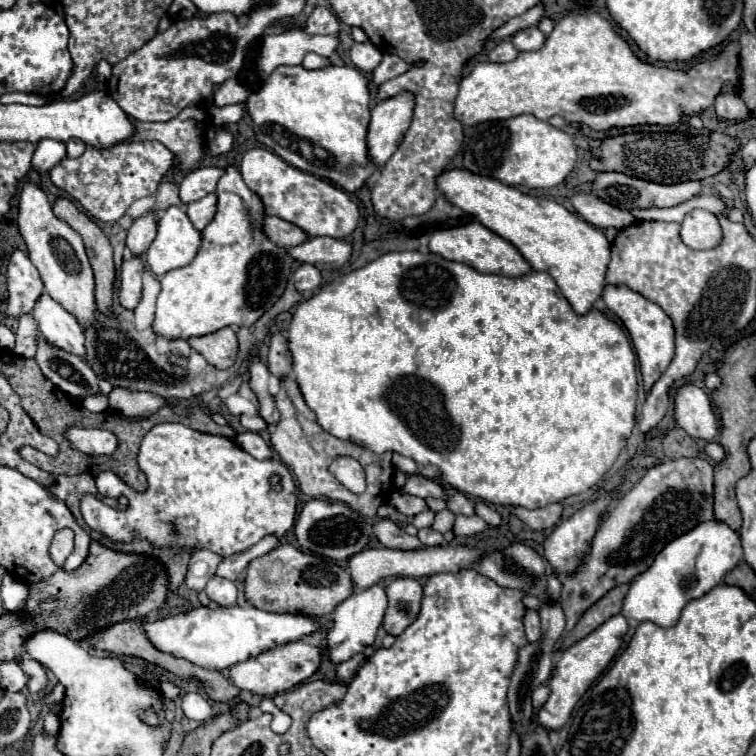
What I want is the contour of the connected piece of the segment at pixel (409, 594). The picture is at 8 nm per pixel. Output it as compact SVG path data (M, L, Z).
M397 577L387 587L389 607L383 617L383 627L391 635L399 635L417 617L423 597L423 585L413 577Z

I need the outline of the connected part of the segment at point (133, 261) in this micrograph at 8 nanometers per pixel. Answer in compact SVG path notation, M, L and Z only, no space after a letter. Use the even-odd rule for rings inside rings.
M131 255L121 265L121 291L119 301L127 309L135 309L141 299L141 279L145 271L145 261L139 255Z

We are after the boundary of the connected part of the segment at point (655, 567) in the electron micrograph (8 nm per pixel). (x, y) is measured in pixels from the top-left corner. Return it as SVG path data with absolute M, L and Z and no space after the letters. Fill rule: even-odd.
M703 521L685 535L669 541L655 561L631 581L621 613L627 619L651 621L659 627L673 627L681 615L681 609L721 583L725 573L729 573L741 559L743 551L739 533L723 521Z

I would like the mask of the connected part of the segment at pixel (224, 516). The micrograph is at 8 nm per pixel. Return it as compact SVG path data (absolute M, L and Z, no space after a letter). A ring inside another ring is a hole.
M161 423L155 425L143 439L141 451L137 457L137 463L141 471L147 475L149 487L145 493L133 491L123 479L119 479L115 473L105 471L95 477L97 491L103 497L119 497L125 495L129 499L127 511L117 511L105 505L95 495L85 495L81 499L81 513L85 523L109 537L113 543L131 543L133 537L139 537L143 541L149 541L153 547L163 549L187 549L191 553L209 549L221 557L229 557L233 553L245 551L251 545L259 543L263 537L273 535L281 539L287 535L287 531L295 523L297 513L297 495L295 495L295 483L289 467L281 459L267 459L259 461L251 457L245 449L241 449L235 441L221 437L221 435L209 435L195 429L189 429L181 423ZM277 473L281 475L283 489L279 493L273 493L269 487L269 477Z

